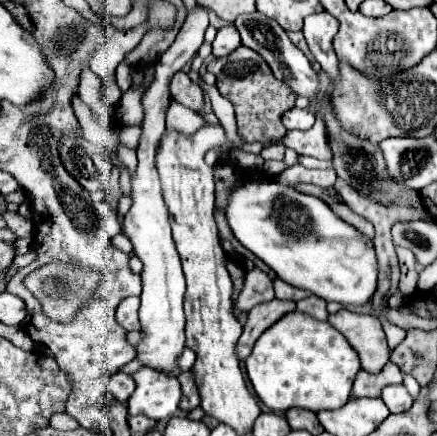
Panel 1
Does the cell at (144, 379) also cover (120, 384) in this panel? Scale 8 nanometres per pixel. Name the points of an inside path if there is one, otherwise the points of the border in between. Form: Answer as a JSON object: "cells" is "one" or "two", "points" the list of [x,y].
{"cells":"two","points":[[126,404],[128,403],[128,400],[130,400],[131,395],[133,394],[133,391],[136,387],[135,381],[132,380],[132,374]]}

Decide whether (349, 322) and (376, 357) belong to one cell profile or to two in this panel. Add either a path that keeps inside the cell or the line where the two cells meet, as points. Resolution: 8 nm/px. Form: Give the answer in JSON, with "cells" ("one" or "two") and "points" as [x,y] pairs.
{"cells":"one","points":[[365,337]]}

